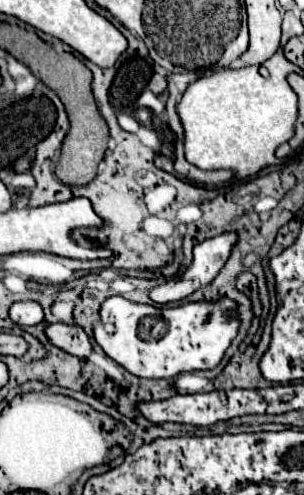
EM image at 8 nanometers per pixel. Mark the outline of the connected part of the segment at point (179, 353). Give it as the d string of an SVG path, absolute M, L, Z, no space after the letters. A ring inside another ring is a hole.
M111 296L101 306L101 320L95 324L95 340L107 356L141 378L171 378L191 370L213 370L219 366L229 344L239 332L241 322L235 310L237 302L229 298L157 308L125 300L123 296ZM147 318L153 332L143 332L141 336L139 324Z

